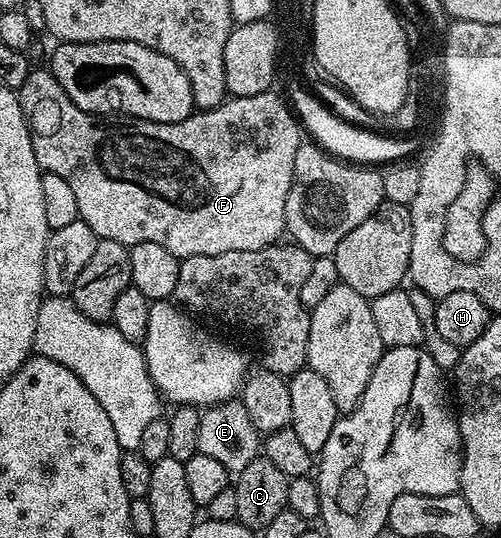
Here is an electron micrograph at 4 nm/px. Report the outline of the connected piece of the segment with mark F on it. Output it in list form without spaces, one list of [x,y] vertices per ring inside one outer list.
[[[33,69],[25,77],[25,85],[17,88],[19,104],[27,117],[27,128],[31,130],[33,141],[33,153],[37,157],[37,165],[40,171],[56,174],[61,177],[73,189],[77,197],[78,218],[93,229],[93,233],[99,239],[117,241],[124,247],[130,248],[141,241],[154,241],[169,249],[169,253],[178,255],[180,260],[198,255],[216,255],[217,253],[229,253],[230,251],[252,251],[262,247],[272,246],[280,234],[284,234],[287,225],[285,205],[289,197],[289,189],[293,181],[293,161],[297,161],[297,149],[304,142],[305,135],[301,130],[300,122],[289,103],[279,103],[272,96],[241,97],[236,95],[228,97],[215,107],[196,110],[185,121],[176,123],[154,123],[144,119],[132,119],[130,121],[104,121],[98,115],[90,115],[81,110],[61,89],[57,77],[51,75],[50,70]]]

